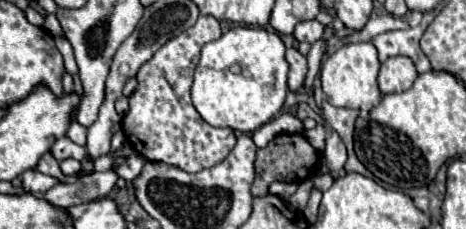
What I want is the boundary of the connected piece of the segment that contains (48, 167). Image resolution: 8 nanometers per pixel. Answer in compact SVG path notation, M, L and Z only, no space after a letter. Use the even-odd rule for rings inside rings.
M46 153L46 155L40 159L40 163L38 163L36 171L56 177L60 183L76 183L76 181L82 177L82 171L78 171L76 175L64 175L64 173L60 171L60 165L58 165L58 161L54 161L54 157L52 157L50 153Z

